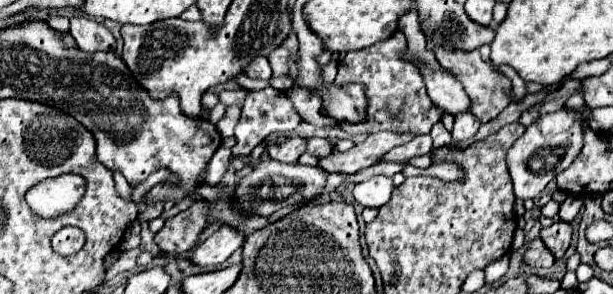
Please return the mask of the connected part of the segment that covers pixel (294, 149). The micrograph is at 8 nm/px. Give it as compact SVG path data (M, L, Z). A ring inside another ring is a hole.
M288 135L282 143L266 139L264 145L266 145L268 155L282 163L294 163L306 151L306 139L300 135Z

